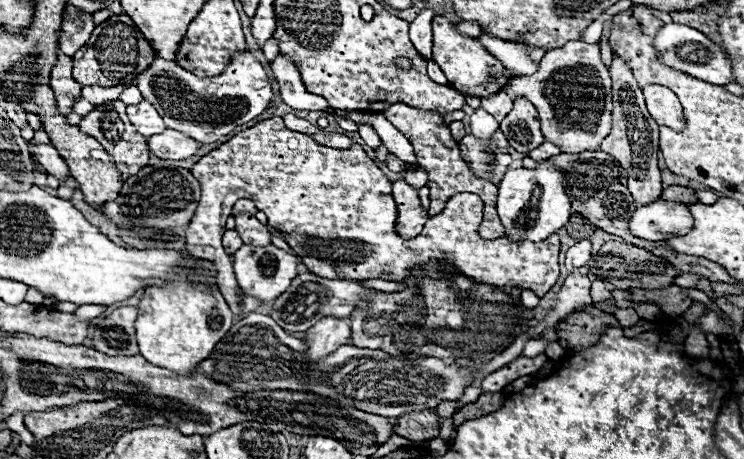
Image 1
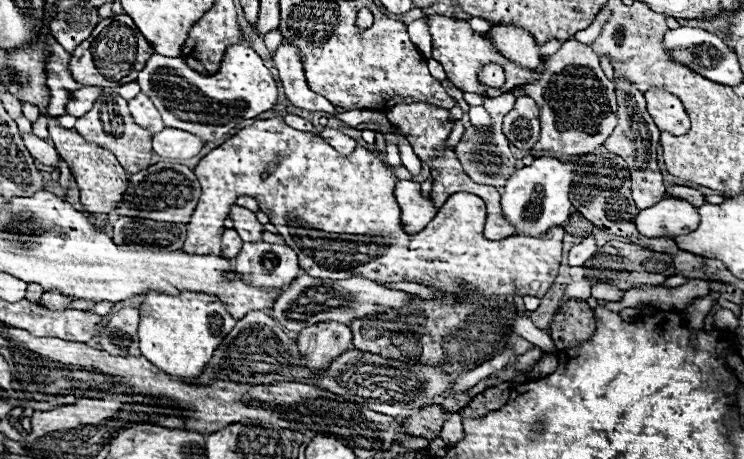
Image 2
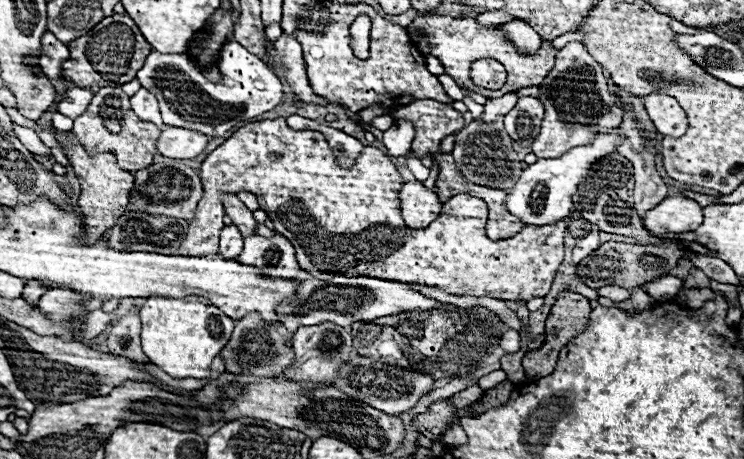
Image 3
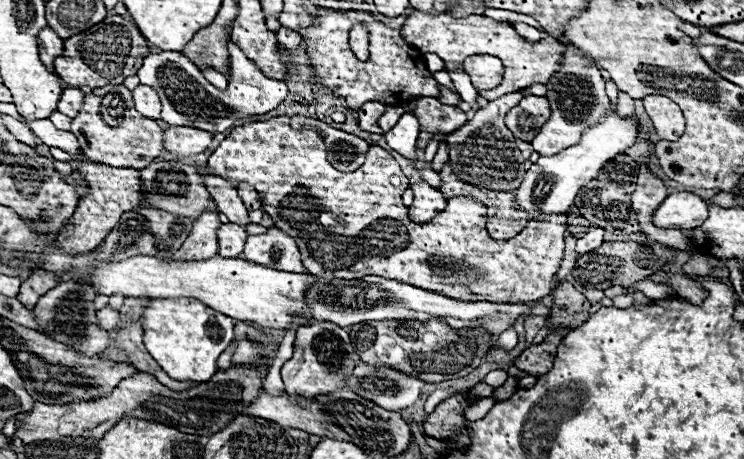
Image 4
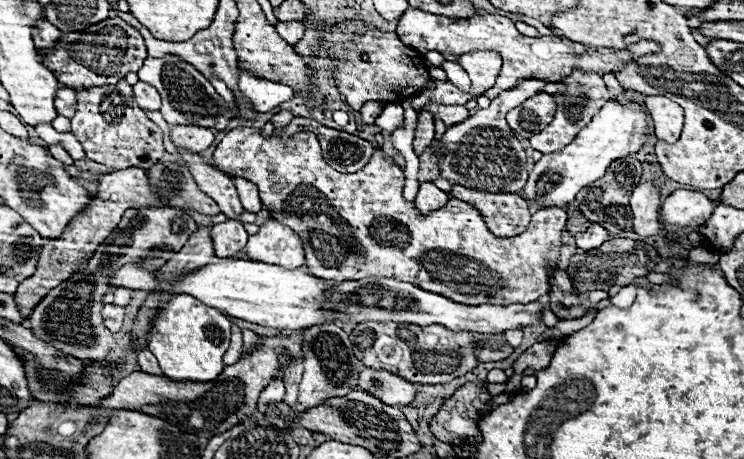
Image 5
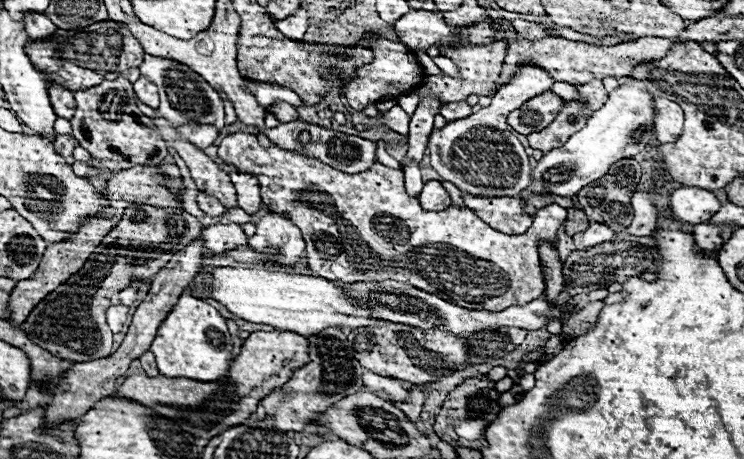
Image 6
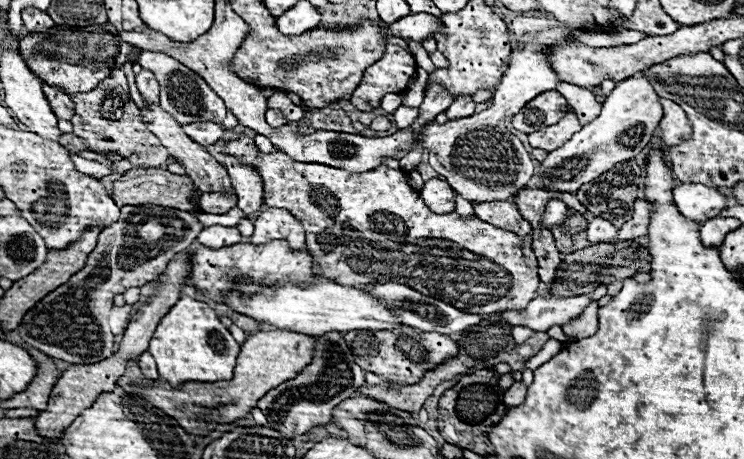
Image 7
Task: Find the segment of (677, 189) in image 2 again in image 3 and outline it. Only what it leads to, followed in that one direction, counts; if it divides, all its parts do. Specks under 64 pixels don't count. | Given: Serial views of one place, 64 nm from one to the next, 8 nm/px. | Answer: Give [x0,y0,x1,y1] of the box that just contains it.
[681,190,722,207]

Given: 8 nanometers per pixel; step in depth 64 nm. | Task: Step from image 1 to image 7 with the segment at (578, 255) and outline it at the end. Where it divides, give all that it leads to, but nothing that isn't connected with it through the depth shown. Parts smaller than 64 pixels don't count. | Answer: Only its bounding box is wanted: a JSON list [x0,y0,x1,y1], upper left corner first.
[586,216,618,242]

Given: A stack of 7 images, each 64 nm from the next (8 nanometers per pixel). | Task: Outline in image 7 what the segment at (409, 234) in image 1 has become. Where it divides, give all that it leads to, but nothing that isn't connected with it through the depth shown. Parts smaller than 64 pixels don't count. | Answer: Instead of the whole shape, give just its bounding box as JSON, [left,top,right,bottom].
[420,178,456,214]

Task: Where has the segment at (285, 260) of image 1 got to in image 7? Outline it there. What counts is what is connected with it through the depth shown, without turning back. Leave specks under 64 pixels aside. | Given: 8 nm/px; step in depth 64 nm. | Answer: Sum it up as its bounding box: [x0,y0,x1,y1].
[250,208,304,250]

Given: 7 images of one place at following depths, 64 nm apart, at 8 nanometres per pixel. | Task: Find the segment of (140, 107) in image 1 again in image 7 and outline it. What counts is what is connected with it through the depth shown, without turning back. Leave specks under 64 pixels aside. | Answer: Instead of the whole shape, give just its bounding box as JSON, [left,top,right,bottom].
[136,68,160,102]

